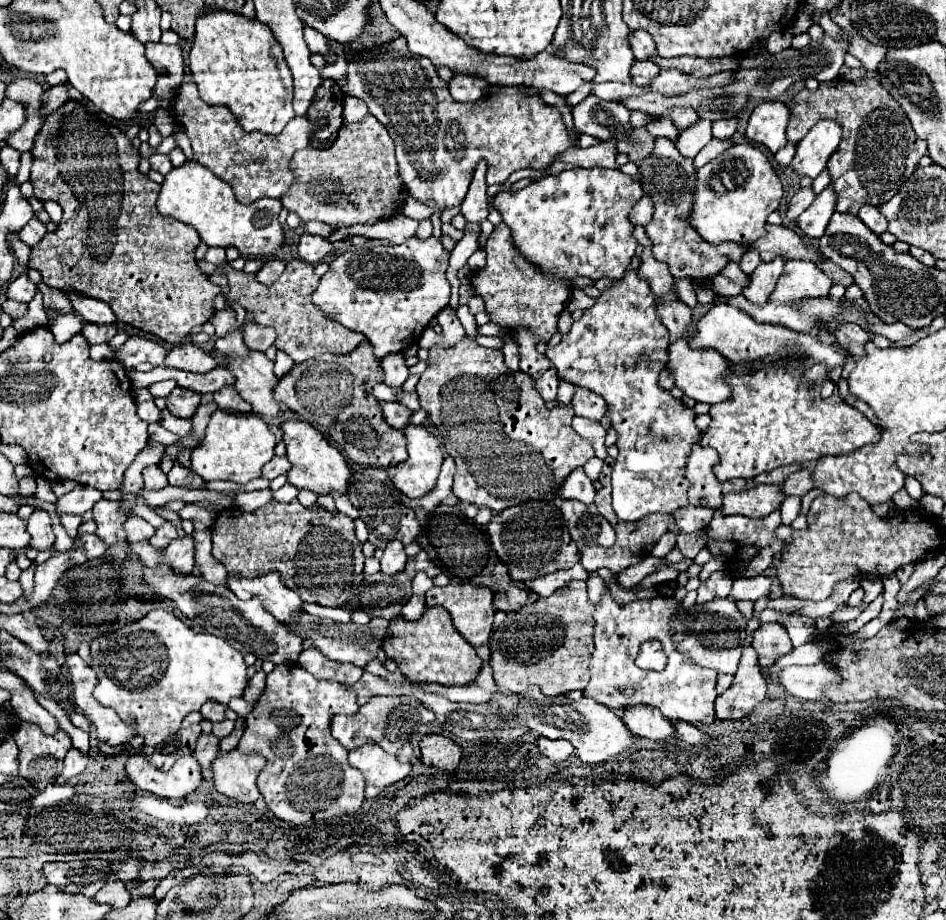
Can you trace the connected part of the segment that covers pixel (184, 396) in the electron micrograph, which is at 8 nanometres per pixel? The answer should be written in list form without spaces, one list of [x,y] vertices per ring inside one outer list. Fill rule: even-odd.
[[[175,387],[175,391],[171,391],[171,395],[167,397],[167,409],[181,419],[191,419],[199,403],[201,395],[183,387]]]

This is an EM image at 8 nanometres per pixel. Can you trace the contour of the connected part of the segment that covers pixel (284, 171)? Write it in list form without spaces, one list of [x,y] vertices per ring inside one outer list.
[[[183,83],[179,87],[171,113],[191,139],[195,161],[211,169],[219,179],[227,181],[235,191],[235,197],[245,205],[261,197],[283,197],[283,193],[295,181],[295,171],[291,169],[295,151],[307,147],[309,139],[319,127],[319,123],[311,121],[307,115],[297,115],[279,135],[247,133],[225,105],[207,105],[199,97],[195,83]]]

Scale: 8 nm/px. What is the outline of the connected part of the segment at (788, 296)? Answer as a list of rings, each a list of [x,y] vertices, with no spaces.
[[[789,259],[777,281],[769,301],[793,301],[801,297],[825,297],[829,295],[833,281],[813,263]]]

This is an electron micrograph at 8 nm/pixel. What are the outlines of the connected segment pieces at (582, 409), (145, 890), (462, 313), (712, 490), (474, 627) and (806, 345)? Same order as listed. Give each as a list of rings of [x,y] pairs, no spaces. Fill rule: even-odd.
[[[575,385],[575,395],[573,395],[571,405],[575,409],[575,415],[587,417],[587,419],[593,419],[593,421],[599,421],[605,415],[605,409],[607,409],[607,403],[605,403],[603,397],[599,397],[591,389],[577,387],[577,385]]]
[[[149,879],[149,881],[129,881],[129,883],[127,883],[127,889],[131,891],[133,899],[137,899],[137,897],[141,897],[141,895],[153,893],[155,887],[157,887],[157,883],[159,883],[157,879]]]
[[[459,305],[459,308],[457,309],[456,313],[466,331],[466,335],[468,337],[471,337],[471,339],[475,339],[475,336],[477,335],[477,324],[474,315],[469,313],[468,306]]]
[[[699,441],[693,443],[691,453],[687,457],[685,465],[685,477],[689,481],[689,503],[691,505],[703,505],[717,509],[721,507],[721,499],[731,493],[731,491],[741,491],[747,487],[747,481],[743,479],[729,479],[729,481],[719,481],[711,467],[715,463],[717,455],[711,447],[703,447]]]
[[[449,583],[447,587],[431,587],[427,591],[427,605],[429,607],[433,607],[433,605],[445,607],[451,613],[455,629],[473,647],[485,645],[487,639],[489,639],[491,625],[493,625],[493,615],[495,615],[491,601],[493,601],[493,595],[491,595],[489,587],[477,587],[477,585],[471,585],[471,583]]]
[[[725,303],[711,305],[711,309],[697,321],[695,331],[689,337],[689,345],[693,349],[715,349],[733,363],[751,361],[751,359],[765,357],[765,355],[791,355],[791,353],[799,353],[799,355],[807,357],[809,365],[823,361],[823,363],[827,363],[829,371],[833,367],[845,363],[843,351],[819,343],[819,339],[815,335],[787,331],[785,327],[777,327],[777,325],[755,323],[745,311],[739,311],[737,307],[731,307]]]

